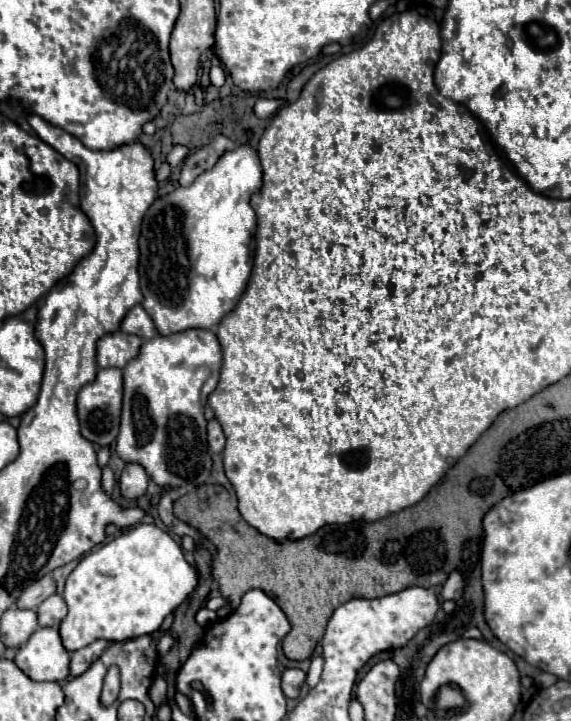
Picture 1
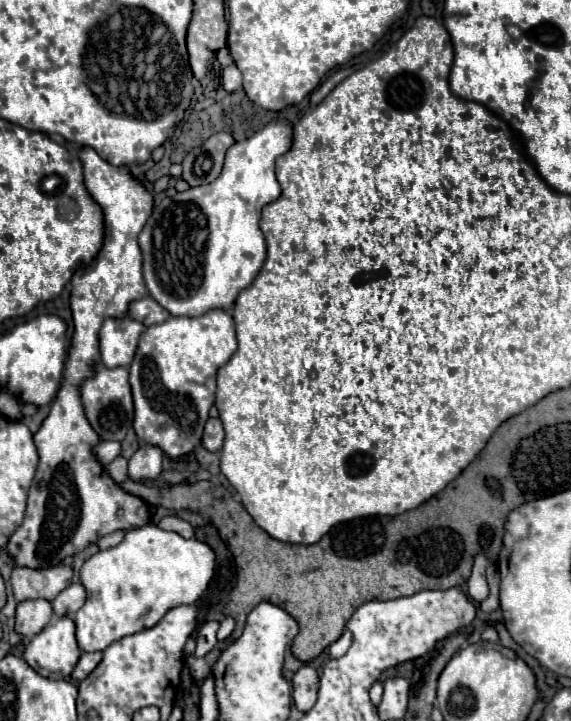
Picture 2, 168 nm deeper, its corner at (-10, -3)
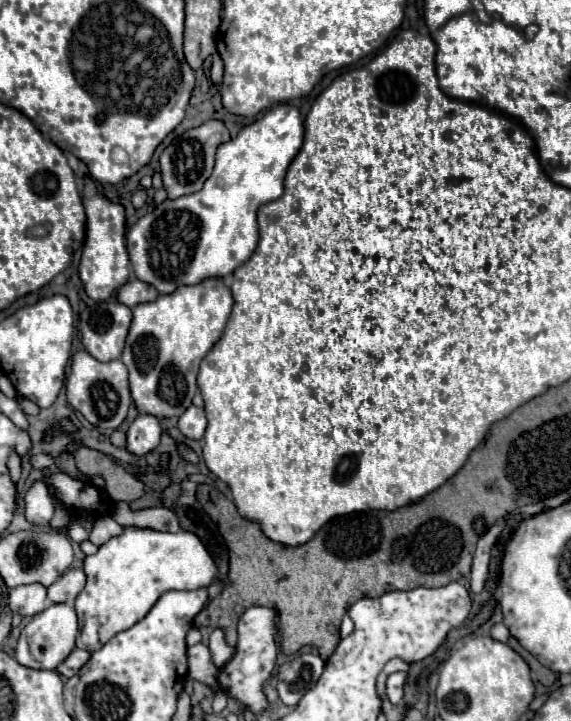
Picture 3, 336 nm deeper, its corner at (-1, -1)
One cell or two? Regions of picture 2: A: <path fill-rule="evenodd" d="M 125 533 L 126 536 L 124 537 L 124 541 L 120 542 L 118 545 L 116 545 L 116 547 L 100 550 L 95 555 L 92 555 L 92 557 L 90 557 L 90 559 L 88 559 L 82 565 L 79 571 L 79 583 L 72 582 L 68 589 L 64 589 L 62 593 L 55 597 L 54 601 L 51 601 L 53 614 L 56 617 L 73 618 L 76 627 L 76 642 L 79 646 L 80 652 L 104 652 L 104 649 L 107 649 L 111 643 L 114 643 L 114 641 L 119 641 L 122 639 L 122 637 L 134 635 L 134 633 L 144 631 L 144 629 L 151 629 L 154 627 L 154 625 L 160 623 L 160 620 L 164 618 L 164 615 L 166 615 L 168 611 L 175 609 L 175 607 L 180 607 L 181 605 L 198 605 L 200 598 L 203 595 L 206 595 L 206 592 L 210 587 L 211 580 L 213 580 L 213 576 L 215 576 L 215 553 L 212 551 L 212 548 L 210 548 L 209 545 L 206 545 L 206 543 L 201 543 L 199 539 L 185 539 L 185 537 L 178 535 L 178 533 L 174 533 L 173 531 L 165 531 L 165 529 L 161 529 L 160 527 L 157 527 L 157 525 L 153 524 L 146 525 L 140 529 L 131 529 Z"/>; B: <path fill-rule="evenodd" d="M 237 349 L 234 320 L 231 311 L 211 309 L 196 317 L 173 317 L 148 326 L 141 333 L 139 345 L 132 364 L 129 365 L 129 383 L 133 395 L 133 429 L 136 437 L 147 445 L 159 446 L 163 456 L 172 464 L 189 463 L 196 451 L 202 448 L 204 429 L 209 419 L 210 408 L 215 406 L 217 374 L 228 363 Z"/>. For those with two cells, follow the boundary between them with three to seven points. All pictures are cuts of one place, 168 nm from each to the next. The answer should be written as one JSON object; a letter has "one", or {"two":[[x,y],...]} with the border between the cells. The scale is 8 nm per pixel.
{"A":{"two":[[79,583],[85,591],[85,600],[73,618]]},"B":"one"}

